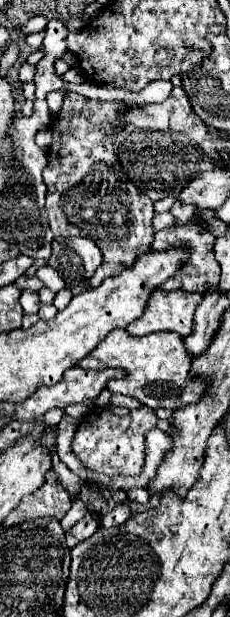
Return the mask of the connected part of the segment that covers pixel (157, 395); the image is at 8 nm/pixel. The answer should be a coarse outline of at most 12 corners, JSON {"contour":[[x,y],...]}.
{"contour":[[111,330],[77,368],[121,368],[109,392],[157,410],[197,402],[179,334]]}

